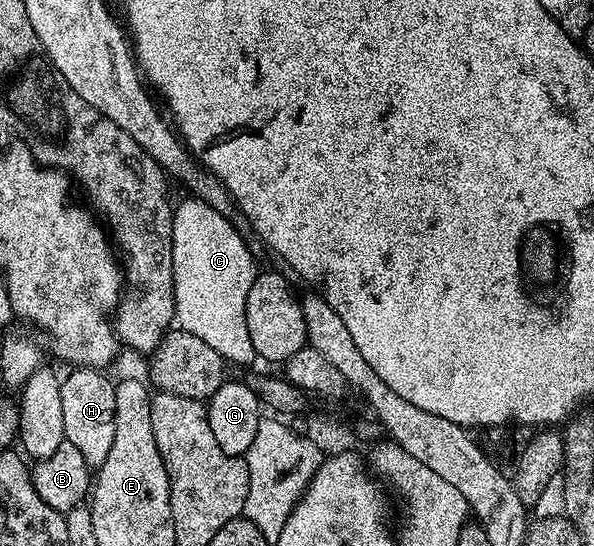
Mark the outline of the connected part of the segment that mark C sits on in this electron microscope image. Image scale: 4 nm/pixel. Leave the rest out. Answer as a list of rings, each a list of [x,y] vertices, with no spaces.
[[[185,197],[181,204],[173,207],[171,229],[171,255],[175,277],[175,323],[187,333],[193,333],[212,349],[222,355],[226,364],[249,363],[257,359],[255,345],[251,345],[251,333],[247,333],[247,293],[259,274],[259,266],[253,260],[253,251],[245,244],[246,236],[223,217],[211,205],[201,199]]]

